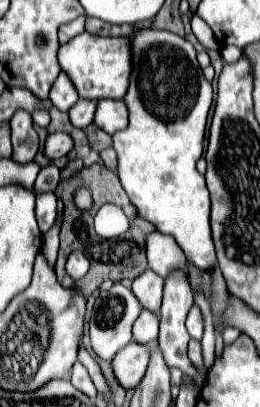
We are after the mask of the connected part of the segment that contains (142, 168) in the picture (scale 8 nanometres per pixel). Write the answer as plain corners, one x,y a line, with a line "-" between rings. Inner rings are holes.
139,30
133,34
131,40
133,74
129,92
125,96
129,108
129,126
113,134
113,148
119,158
119,180
133,206
137,208
137,212
141,212
145,220
153,222
159,232
173,236
183,248
185,256
197,268
213,270
217,258
209,230
209,192
205,186
205,178
195,168
195,162
203,154
205,124
209,108
213,104
213,86
201,70
211,64
210,57
207,51
202,51
195,58
195,48
191,46
191,42
165,30

